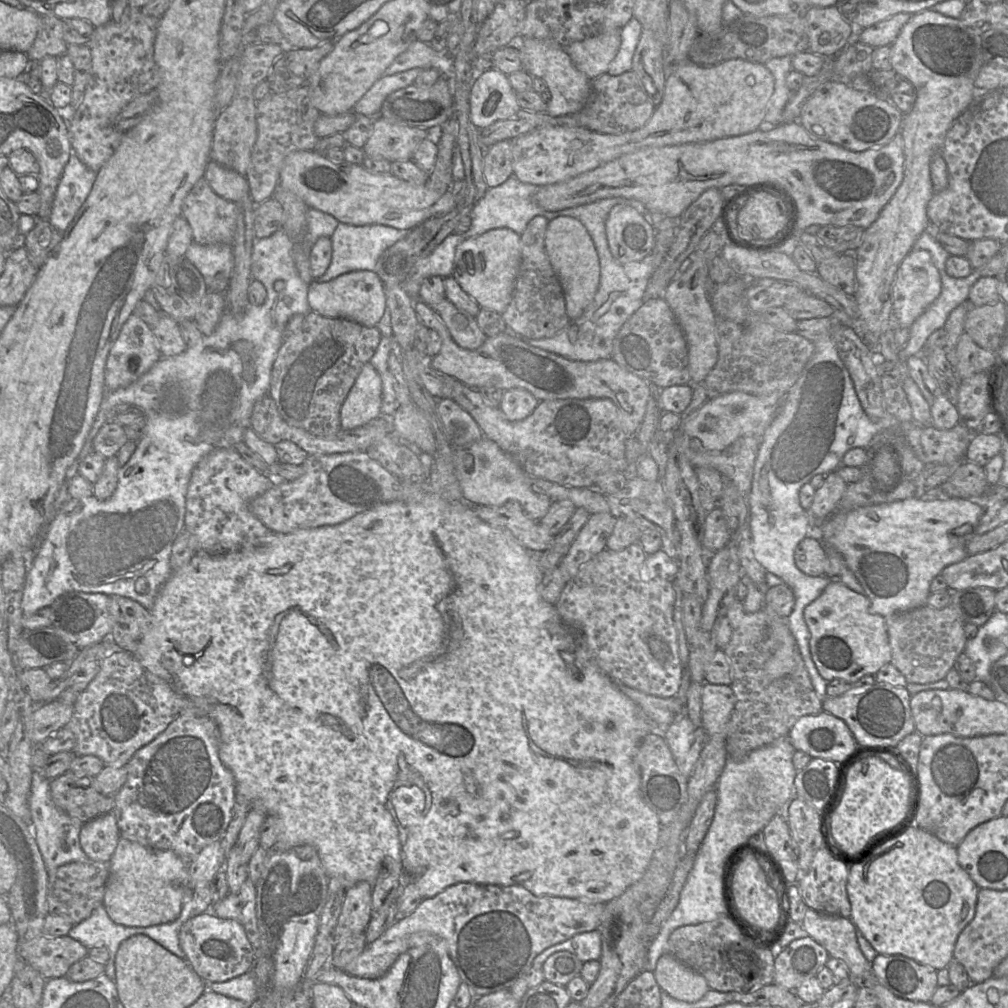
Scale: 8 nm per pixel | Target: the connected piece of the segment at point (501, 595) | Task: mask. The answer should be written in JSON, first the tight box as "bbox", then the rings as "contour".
{"bbox":[131,485,661,902],"contour":[[[427,485],[423,497],[415,502],[393,501],[380,504],[337,525],[300,529],[288,534],[273,532],[253,548],[222,555],[209,555],[198,551],[188,564],[172,570],[170,578],[160,589],[152,609],[149,610],[149,627],[131,654],[143,667],[168,682],[174,689],[179,697],[180,715],[208,717],[216,723],[219,731],[219,758],[234,777],[236,794],[245,797],[251,808],[262,808],[267,815],[276,815],[282,822],[282,830],[274,850],[286,851],[302,845],[314,847],[328,878],[339,879],[346,889],[360,881],[373,883],[387,868],[392,874],[400,876],[401,888],[414,885],[423,899],[434,897],[456,883],[472,882],[521,886],[535,895],[609,902],[643,876],[658,841],[661,823],[641,795],[641,775],[636,762],[637,750],[642,740],[648,734],[657,732],[657,727],[640,707],[601,671],[582,639],[563,622],[556,606],[541,597],[540,584],[543,575],[537,555],[526,549],[510,531],[489,525],[475,513],[470,504],[465,501],[449,502]]]}

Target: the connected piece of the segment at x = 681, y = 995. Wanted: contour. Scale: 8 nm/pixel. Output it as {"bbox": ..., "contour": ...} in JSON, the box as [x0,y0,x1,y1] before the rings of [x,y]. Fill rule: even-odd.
{"bbox":[654,953,710,1002],"contour":[[[669,953],[659,958],[654,977],[661,991],[683,1002],[697,1002],[710,989],[701,974]]]}

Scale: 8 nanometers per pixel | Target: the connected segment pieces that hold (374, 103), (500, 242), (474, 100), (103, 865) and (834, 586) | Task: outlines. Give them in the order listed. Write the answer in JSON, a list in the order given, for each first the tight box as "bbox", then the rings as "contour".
[{"bbox":[353,68,423,118],"contour":[[[412,68],[404,72],[383,75],[353,107],[355,114],[363,114],[370,118],[379,116],[385,99],[393,92],[414,83],[423,69]]]},{"bbox":[452,228,520,314],"contour":[[[509,228],[491,229],[457,246],[452,276],[480,308],[502,314],[513,297],[520,261],[520,235]]]},{"bbox":[469,68,521,129],"contour":[[[491,68],[475,81],[469,98],[470,120],[478,129],[512,118],[521,109],[508,75]]]},{"bbox":[47,860,109,924],"contour":[[[92,860],[85,863],[67,863],[49,872],[47,884],[48,915],[63,916],[73,924],[85,920],[96,907],[103,905],[108,876],[109,862]]]},{"bbox":[804,579,891,682],"contour":[[[833,579],[821,595],[804,609],[810,632],[810,651],[820,675],[828,682],[840,679],[856,682],[865,675],[875,675],[891,661],[891,647],[885,619],[874,613],[865,594],[848,588],[840,579]]]}]

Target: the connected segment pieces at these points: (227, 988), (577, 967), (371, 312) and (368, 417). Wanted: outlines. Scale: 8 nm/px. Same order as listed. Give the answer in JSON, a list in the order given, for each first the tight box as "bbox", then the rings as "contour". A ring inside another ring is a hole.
[{"bbox":[204,971,262,1006],"contour":[[[253,971],[225,982],[204,981],[204,983],[206,990],[212,990],[227,997],[241,1000],[248,1006],[262,994],[256,983]]]},{"bbox":[542,951,583,987],"contour":[[[559,951],[548,957],[542,971],[546,981],[565,987],[573,978],[580,976],[583,964],[576,955]]]},{"bbox":[308,270,387,327],"contour":[[[369,270],[351,271],[327,282],[313,281],[308,290],[308,303],[320,315],[349,319],[366,327],[376,326],[387,309],[384,284],[375,271]]]},{"bbox":[340,362,382,430],"contour":[[[370,362],[362,367],[340,410],[341,429],[351,430],[382,416],[382,380]]]}]

